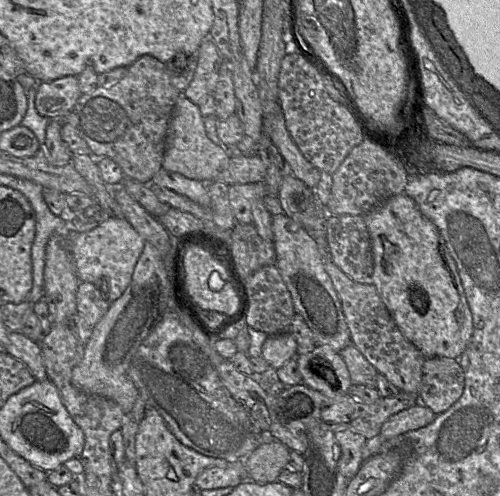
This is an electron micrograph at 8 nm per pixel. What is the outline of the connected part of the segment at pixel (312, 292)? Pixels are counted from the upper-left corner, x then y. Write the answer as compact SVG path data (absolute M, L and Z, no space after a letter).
M286 214L272 216L276 267L287 286L294 311L310 328L316 345L329 346L336 352L352 343L339 296L323 263L323 253L316 241Z

